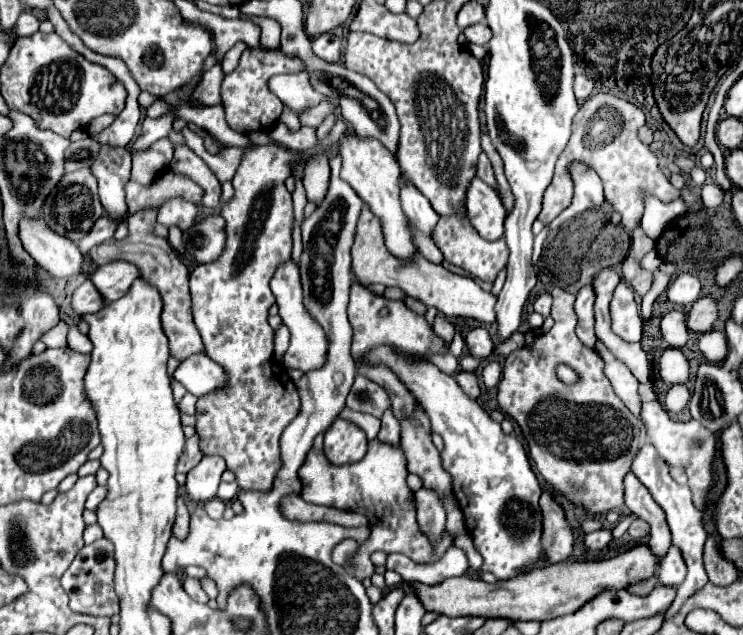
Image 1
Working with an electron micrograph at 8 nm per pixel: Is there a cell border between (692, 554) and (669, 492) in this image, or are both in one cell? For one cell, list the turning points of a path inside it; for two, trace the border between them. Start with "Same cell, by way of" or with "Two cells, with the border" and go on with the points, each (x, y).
Same cell, by way of (684, 522)

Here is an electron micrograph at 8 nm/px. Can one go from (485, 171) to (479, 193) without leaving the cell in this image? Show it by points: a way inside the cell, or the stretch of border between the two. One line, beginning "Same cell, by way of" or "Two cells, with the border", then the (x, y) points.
Two cells, with the border (477, 177), (480, 178), (480, 180), (483, 180), (486, 184), (489, 184), (498, 193)

